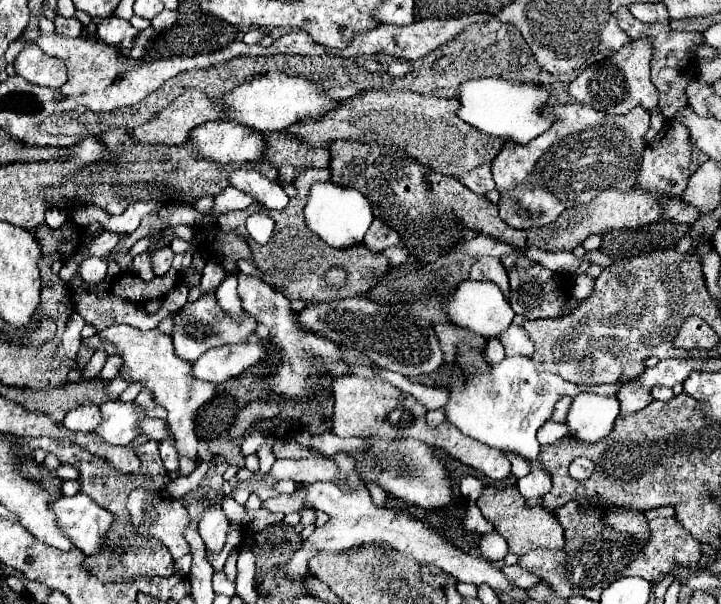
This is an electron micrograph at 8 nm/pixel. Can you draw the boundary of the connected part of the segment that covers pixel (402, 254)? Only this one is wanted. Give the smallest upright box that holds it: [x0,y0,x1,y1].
[382,246,408,266]

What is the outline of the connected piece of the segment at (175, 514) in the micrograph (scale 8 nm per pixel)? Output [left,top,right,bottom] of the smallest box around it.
[146,500,190,560]

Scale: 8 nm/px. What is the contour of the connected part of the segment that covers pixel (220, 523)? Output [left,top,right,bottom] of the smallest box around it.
[198,506,228,554]

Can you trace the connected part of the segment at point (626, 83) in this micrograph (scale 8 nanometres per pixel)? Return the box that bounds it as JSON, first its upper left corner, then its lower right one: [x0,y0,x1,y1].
[568,38,658,114]

